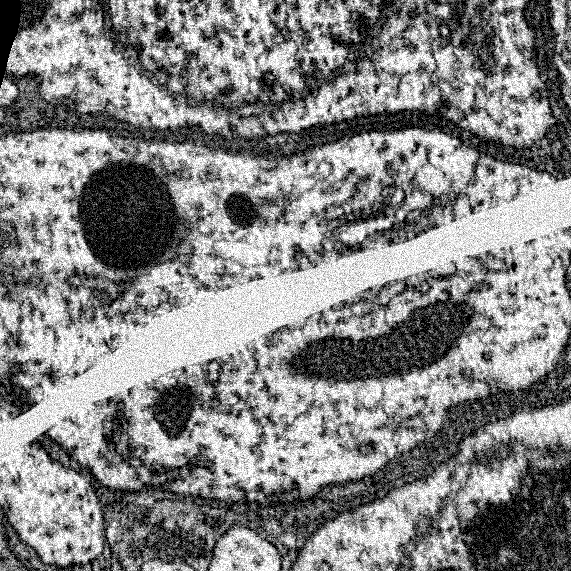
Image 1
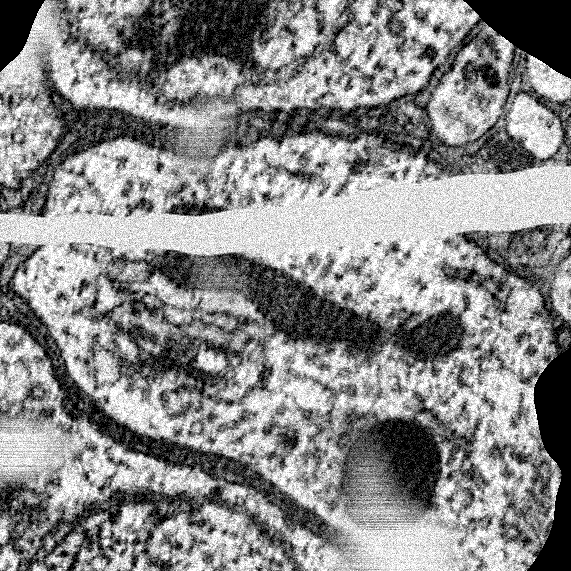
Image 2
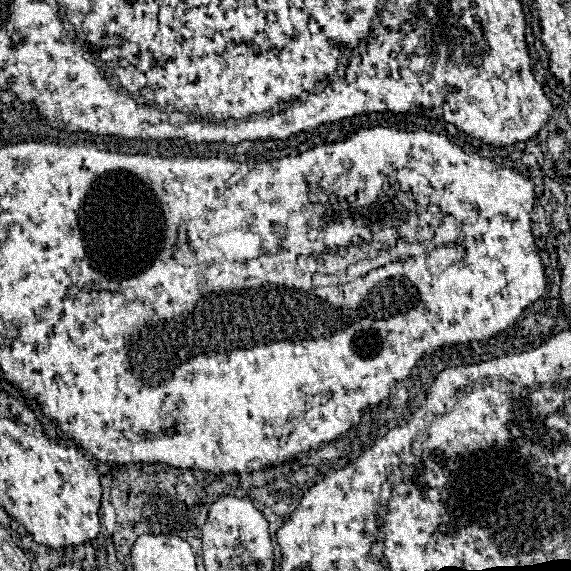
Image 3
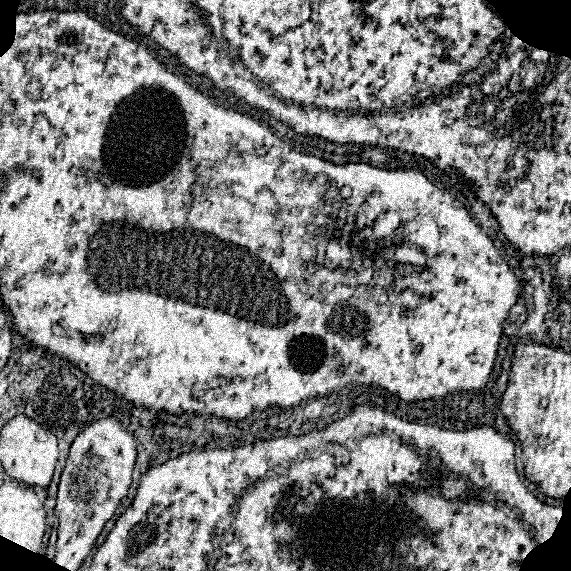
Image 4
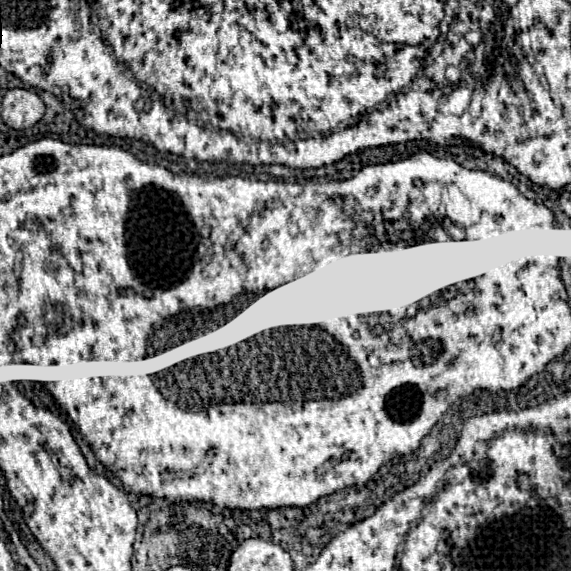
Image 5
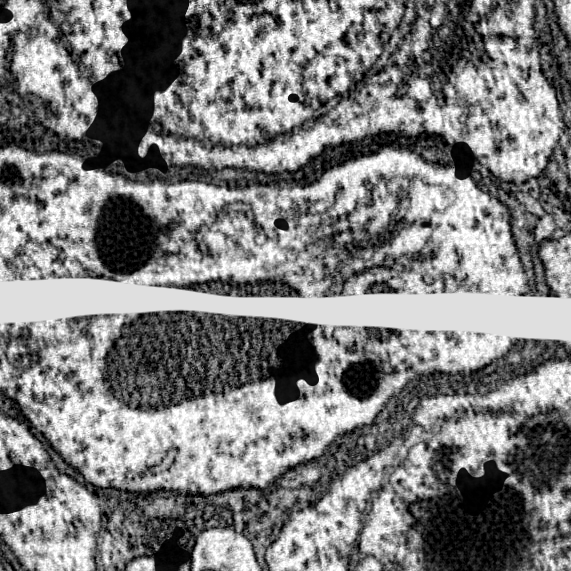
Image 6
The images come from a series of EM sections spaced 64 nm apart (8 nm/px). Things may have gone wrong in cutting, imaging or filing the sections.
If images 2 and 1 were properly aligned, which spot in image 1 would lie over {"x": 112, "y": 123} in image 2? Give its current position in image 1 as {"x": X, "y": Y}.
{"x": 544, "y": 387}

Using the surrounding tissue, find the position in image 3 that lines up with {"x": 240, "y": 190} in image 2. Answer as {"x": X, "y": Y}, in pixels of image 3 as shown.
{"x": 379, "y": 352}

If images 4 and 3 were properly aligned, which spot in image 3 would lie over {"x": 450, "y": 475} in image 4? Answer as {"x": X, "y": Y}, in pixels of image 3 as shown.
{"x": 549, "y": 385}

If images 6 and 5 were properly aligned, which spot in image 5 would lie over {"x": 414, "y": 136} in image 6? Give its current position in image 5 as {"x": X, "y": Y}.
{"x": 453, "y": 148}

